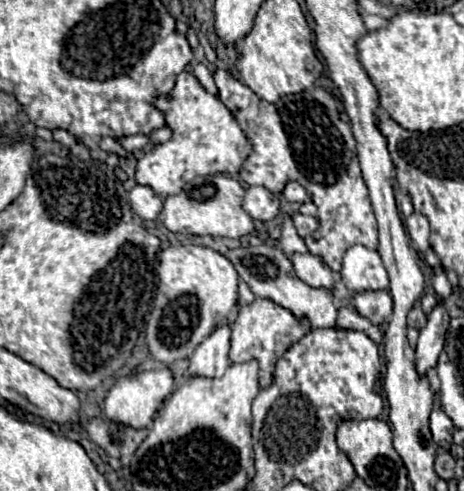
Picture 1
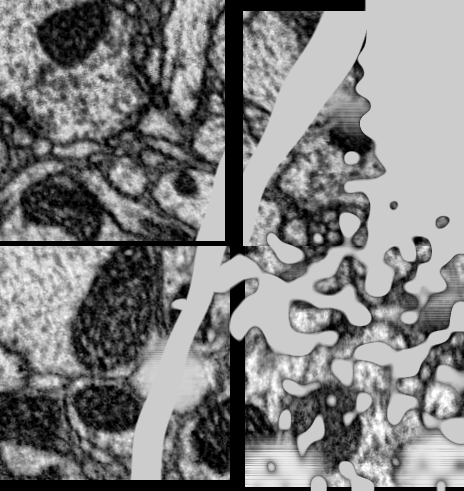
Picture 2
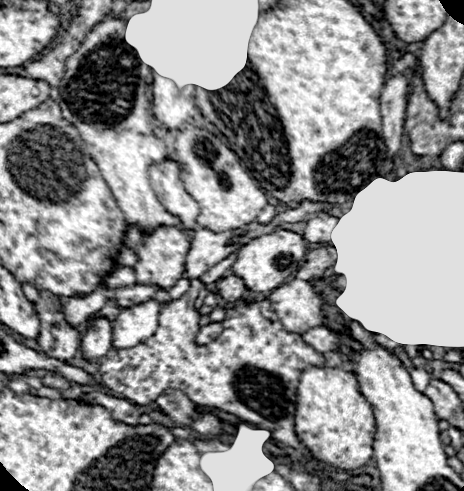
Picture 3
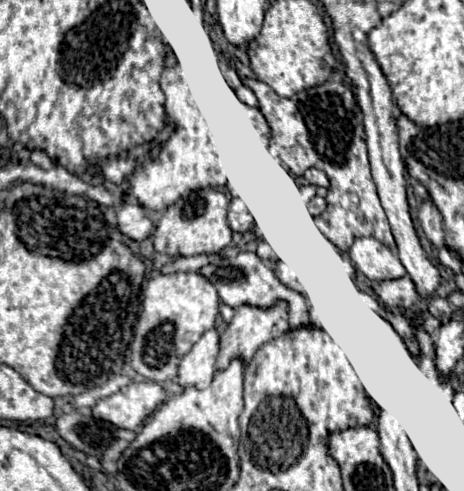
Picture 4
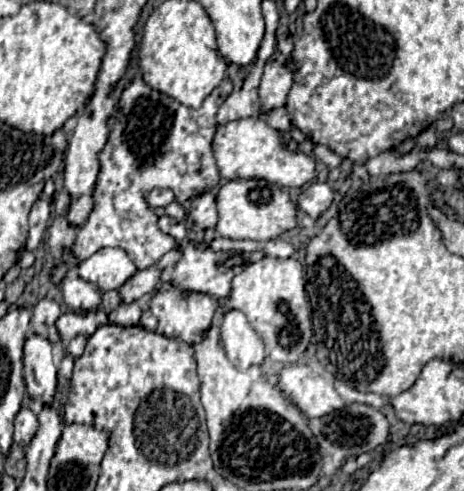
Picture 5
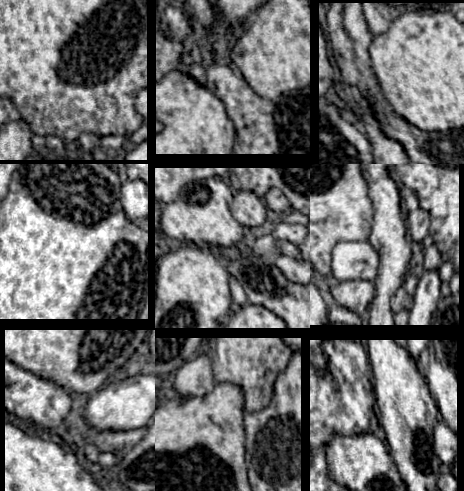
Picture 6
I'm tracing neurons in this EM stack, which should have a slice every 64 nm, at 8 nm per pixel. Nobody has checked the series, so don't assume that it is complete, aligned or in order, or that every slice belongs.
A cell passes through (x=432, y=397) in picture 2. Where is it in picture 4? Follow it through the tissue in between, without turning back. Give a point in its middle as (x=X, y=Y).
(x=450, y=347)

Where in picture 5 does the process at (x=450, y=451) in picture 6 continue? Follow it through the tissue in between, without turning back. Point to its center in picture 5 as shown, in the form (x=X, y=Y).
(x=25, y=422)

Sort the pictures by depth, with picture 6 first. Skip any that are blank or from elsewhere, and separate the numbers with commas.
6, 1, 4, 5, 3, 2

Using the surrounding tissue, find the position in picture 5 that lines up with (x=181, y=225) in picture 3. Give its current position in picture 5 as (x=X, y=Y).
(x=215, y=308)

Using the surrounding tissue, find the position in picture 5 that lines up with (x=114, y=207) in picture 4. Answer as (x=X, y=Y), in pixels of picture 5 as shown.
(x=336, y=187)

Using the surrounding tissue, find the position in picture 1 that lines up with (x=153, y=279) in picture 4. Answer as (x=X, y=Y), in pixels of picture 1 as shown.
(x=169, y=253)

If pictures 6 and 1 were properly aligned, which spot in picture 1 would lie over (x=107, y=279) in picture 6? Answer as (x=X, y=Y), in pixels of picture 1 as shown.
(x=106, y=279)

